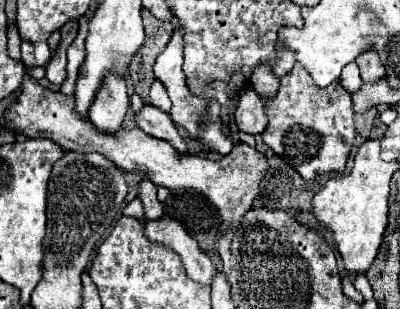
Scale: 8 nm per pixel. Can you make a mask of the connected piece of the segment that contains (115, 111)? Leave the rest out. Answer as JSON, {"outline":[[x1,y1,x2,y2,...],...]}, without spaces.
{"outline":[[108,74,108,78,104,78,104,86,100,86,96,100,90,106,90,122,102,132,116,132,120,130,128,110,130,98,126,94,124,78,118,74]]}

